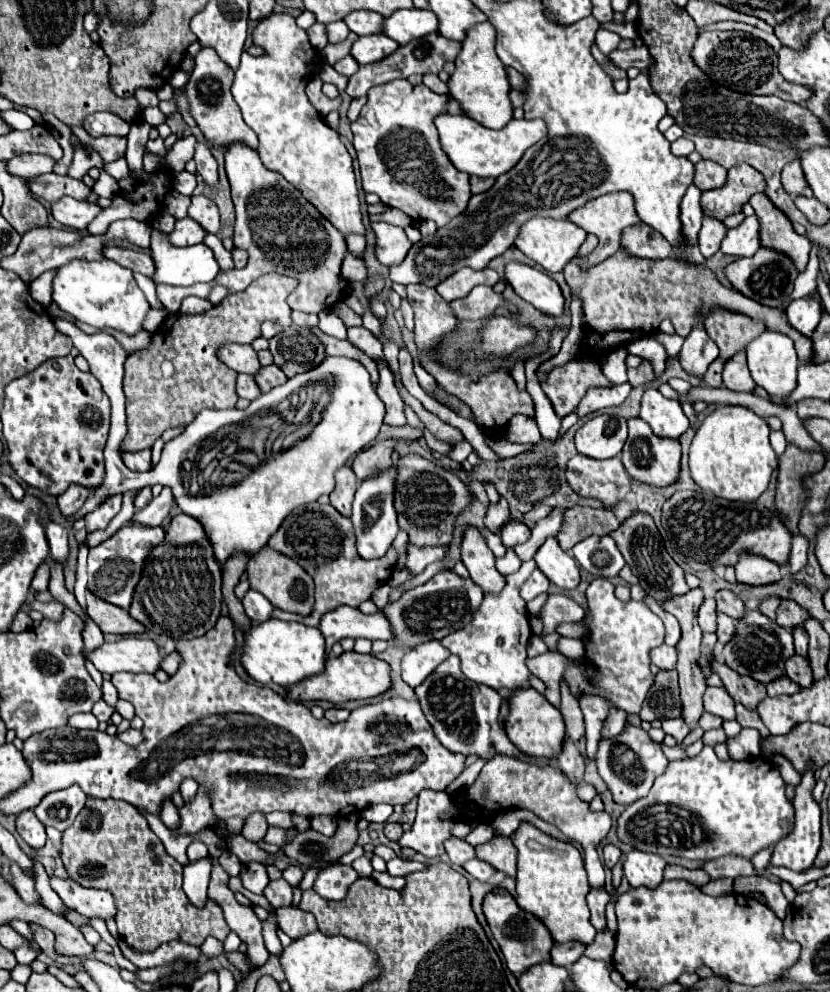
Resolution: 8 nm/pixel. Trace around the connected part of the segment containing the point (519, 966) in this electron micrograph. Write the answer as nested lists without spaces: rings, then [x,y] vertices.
[[[498,888],[498,890],[492,890],[490,894],[486,894],[484,902],[482,902],[482,912],[486,916],[486,922],[490,926],[494,940],[498,942],[498,946],[506,958],[506,966],[514,976],[520,976],[526,968],[530,968],[534,964],[550,960],[550,948],[554,946],[554,940],[552,940],[548,928],[536,916],[530,916],[528,912],[520,910],[516,906],[516,900],[506,890]]]

